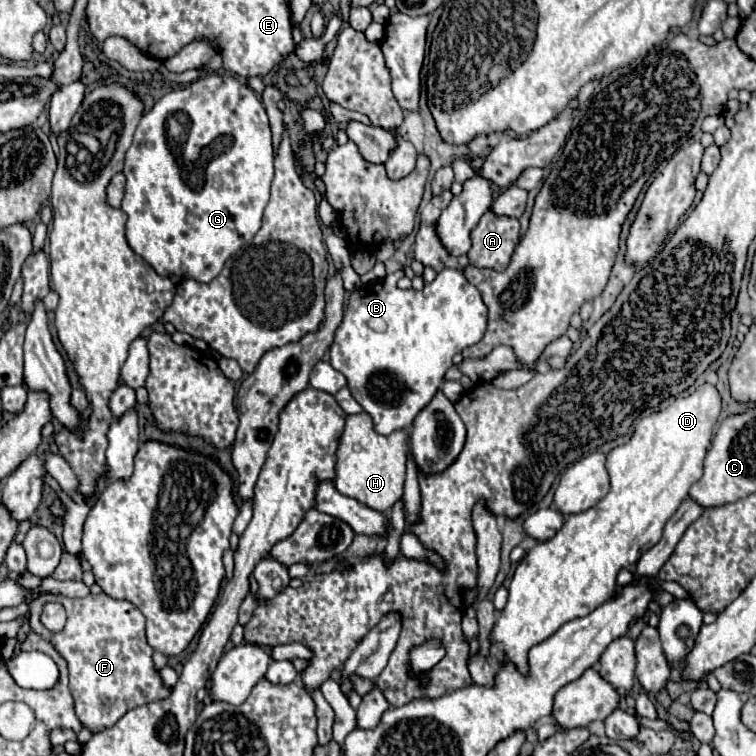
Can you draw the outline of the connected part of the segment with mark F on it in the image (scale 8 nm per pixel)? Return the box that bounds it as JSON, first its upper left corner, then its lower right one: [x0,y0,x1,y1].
[29,593,171,733]

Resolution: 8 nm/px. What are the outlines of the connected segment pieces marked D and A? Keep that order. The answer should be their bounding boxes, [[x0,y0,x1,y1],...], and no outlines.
[[491,383,721,675],[469,211,519,271]]

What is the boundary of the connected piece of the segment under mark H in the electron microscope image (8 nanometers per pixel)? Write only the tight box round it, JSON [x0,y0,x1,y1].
[333,411,407,513]

